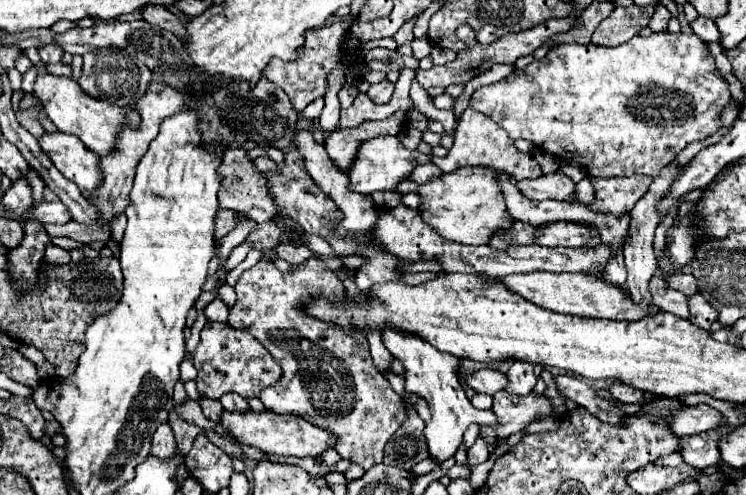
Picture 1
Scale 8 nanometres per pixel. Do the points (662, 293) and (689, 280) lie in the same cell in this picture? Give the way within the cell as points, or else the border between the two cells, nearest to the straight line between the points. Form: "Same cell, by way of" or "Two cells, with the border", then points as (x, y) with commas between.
Two cells, with the border (669, 282), (670, 286), (673, 289), (676, 289), (677, 291), (684, 293), (688, 298)

